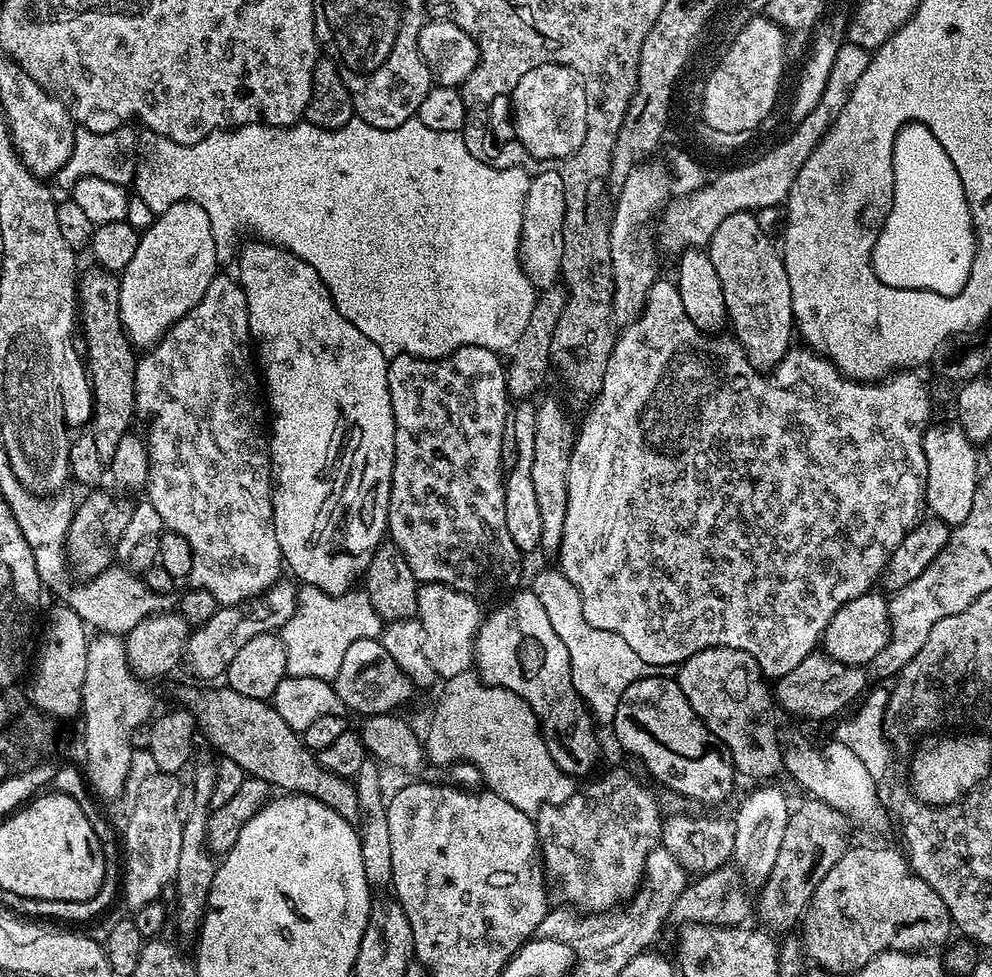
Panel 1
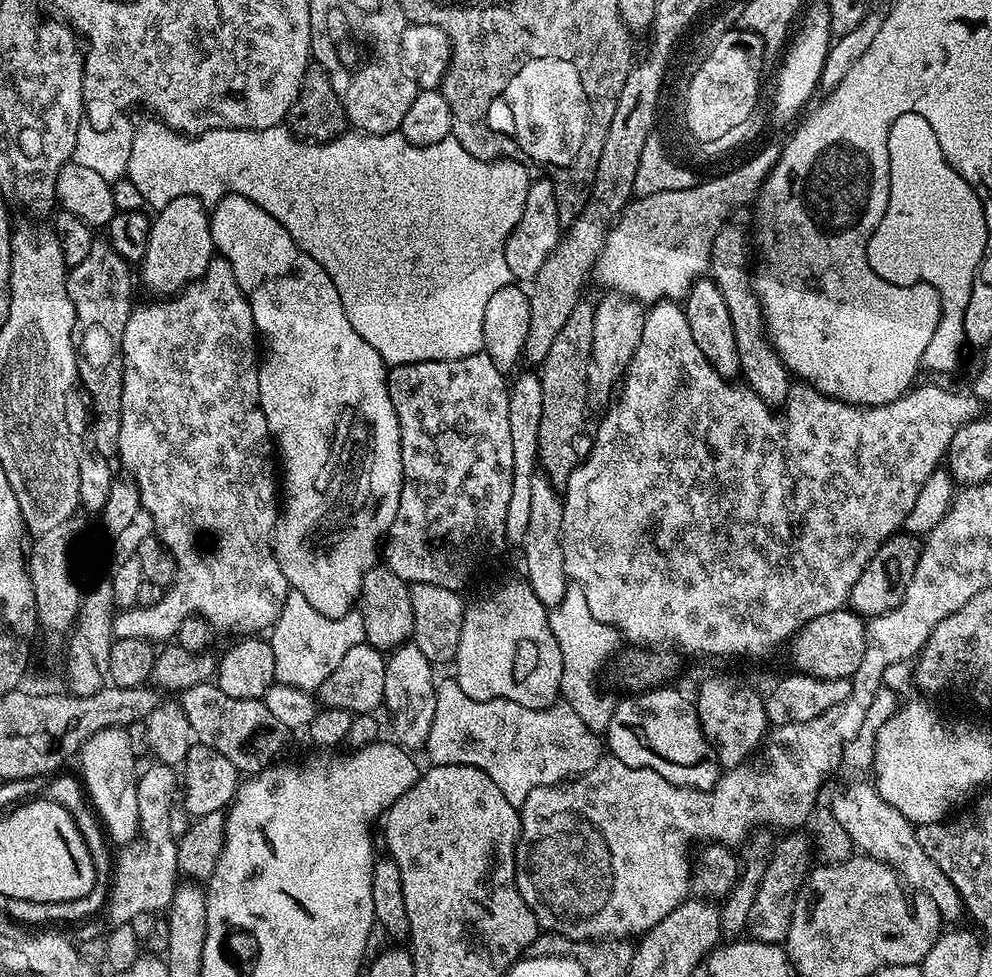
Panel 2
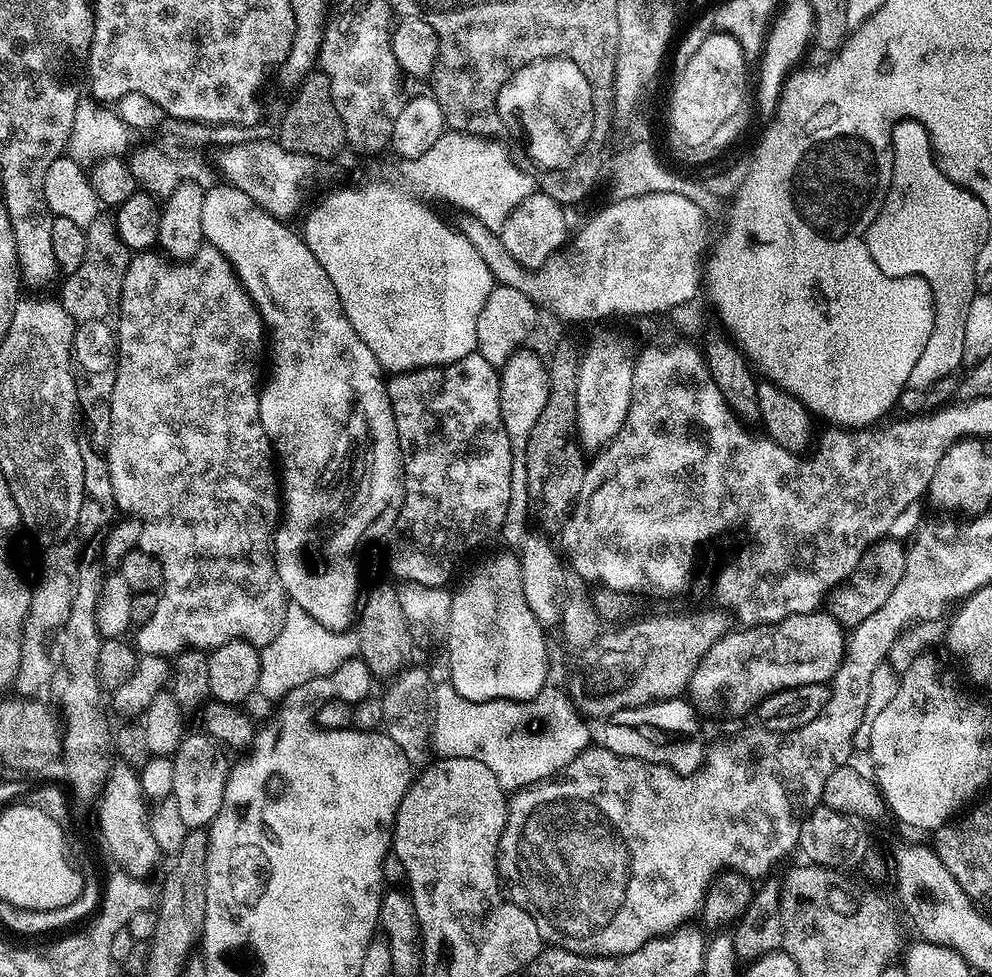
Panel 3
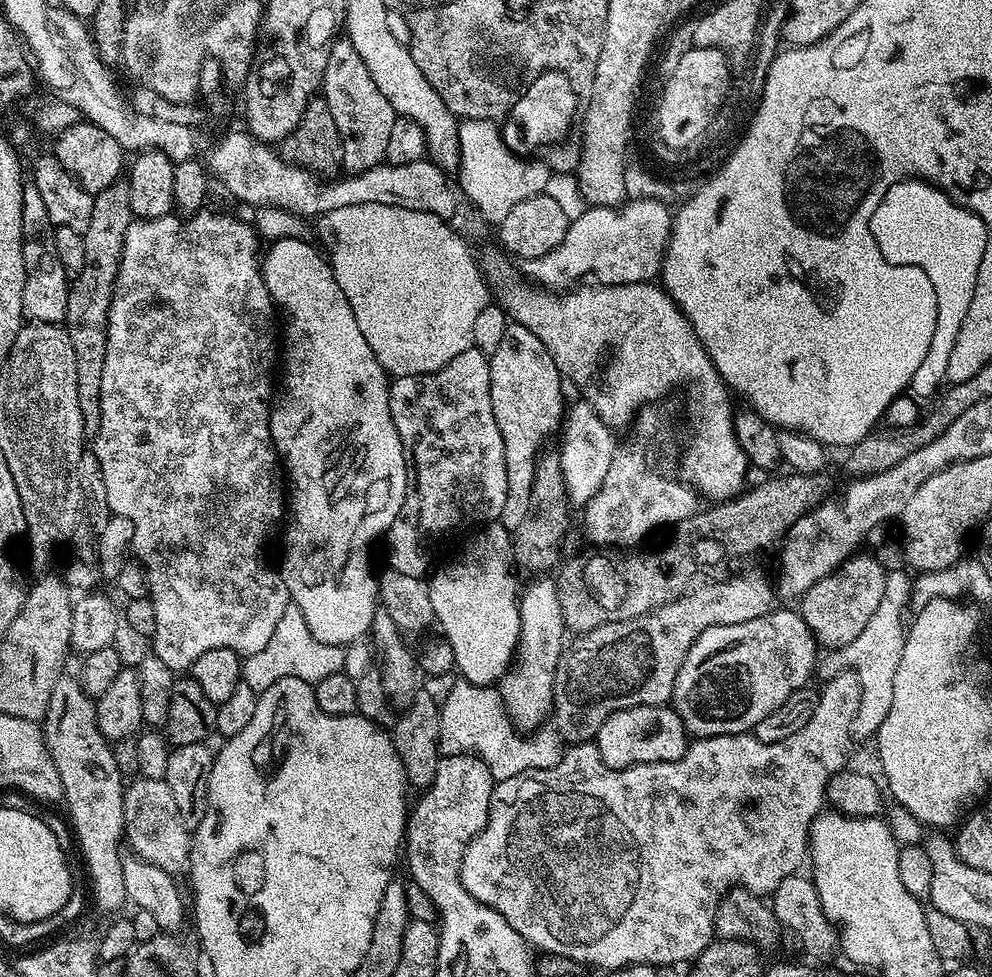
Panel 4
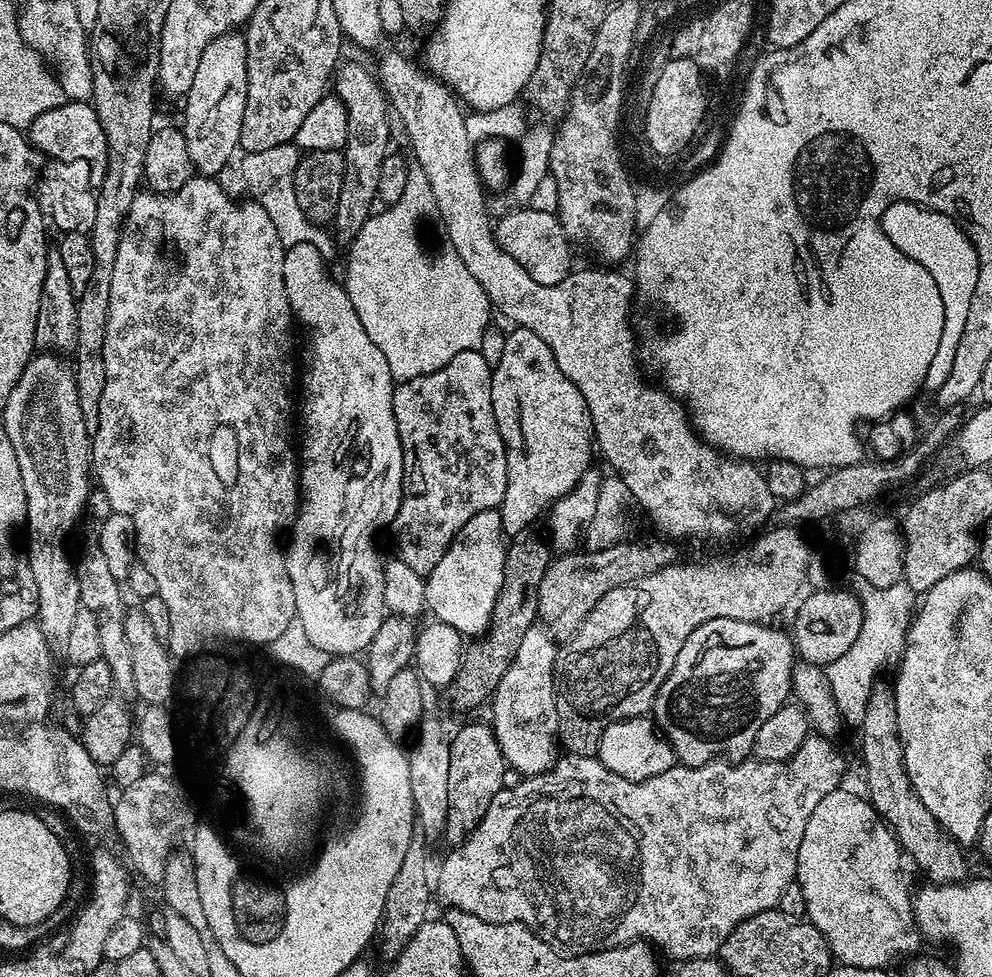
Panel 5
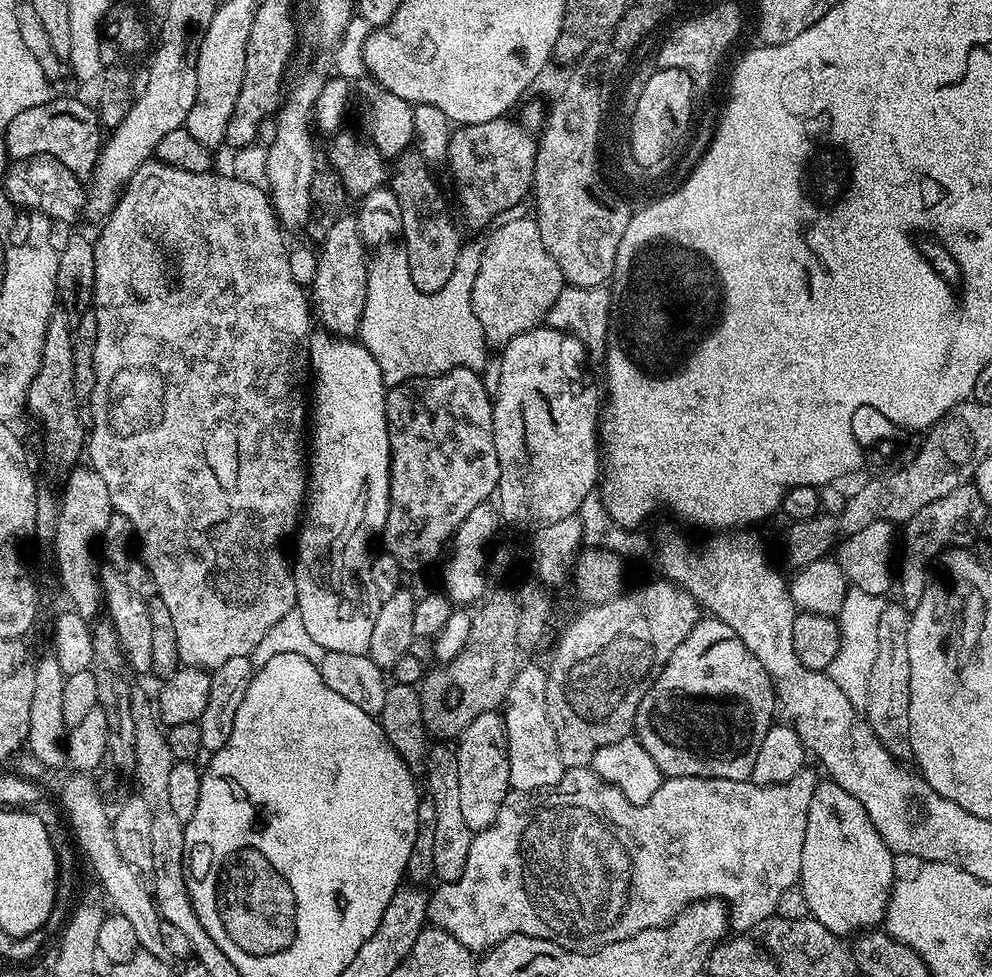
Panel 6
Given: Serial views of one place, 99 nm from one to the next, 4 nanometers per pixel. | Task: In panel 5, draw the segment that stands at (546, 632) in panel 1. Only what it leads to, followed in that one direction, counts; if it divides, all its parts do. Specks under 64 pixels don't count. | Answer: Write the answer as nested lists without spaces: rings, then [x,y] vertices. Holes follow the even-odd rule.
[[[495,508],[482,510],[458,530],[446,554],[424,581],[424,603],[437,621],[452,626],[464,638],[479,638],[488,631],[495,598],[502,586],[506,533]]]

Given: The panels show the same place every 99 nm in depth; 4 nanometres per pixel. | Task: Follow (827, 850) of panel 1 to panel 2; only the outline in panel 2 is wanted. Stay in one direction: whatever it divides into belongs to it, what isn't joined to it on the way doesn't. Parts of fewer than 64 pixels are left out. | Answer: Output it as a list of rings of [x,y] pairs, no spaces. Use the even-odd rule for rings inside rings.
[[[792,832],[782,839],[767,859],[759,888],[757,888],[754,903],[748,914],[747,929],[749,935],[767,944],[783,943],[787,937],[790,918],[793,917],[793,906],[796,896],[811,869],[810,854],[812,856],[811,839],[802,832]]]

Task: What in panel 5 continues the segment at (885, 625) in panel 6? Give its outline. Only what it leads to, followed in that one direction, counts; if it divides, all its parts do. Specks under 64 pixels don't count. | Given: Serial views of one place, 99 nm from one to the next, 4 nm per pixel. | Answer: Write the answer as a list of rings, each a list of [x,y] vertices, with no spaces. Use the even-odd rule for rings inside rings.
[[[884,680],[877,681],[877,683],[872,687],[870,698],[867,699],[866,713],[864,715],[863,721],[860,725],[858,725],[858,732],[860,732],[860,750],[862,752],[862,760],[864,762],[864,774],[866,776],[866,786],[869,789],[866,791],[866,796],[869,801],[869,804],[873,809],[883,819],[885,823],[888,824],[889,828],[893,830],[895,833],[897,840],[900,843],[901,849],[908,855],[912,855],[912,860],[917,864],[918,867],[921,868],[922,871],[925,872],[929,877],[927,878],[931,883],[934,884],[955,884],[957,882],[963,881],[965,877],[969,875],[968,872],[968,864],[964,861],[964,856],[962,853],[961,845],[957,844],[955,840],[952,839],[951,836],[947,835],[943,828],[941,828],[940,823],[934,818],[934,814],[930,814],[930,810],[926,810],[926,806],[922,806],[922,802],[918,797],[916,797],[916,791],[912,788],[912,783],[909,780],[909,776],[905,772],[904,766],[904,753],[901,750],[901,742],[900,738],[897,734],[897,702],[896,702],[896,693],[895,689],[888,683],[884,683]]]

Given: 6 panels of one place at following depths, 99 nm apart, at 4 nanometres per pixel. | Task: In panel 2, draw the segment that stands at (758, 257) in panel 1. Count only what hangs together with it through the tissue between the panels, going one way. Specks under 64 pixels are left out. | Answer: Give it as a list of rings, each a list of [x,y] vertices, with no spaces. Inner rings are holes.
[[[723,225],[712,243],[710,274],[722,290],[734,325],[741,377],[769,407],[776,408],[787,403],[788,391],[792,385],[790,373],[767,337],[764,313],[756,296],[752,272],[748,270],[748,240],[742,229],[730,225]]]

